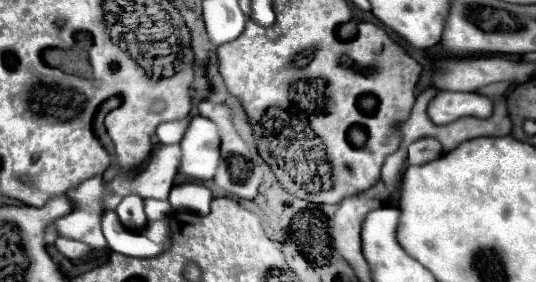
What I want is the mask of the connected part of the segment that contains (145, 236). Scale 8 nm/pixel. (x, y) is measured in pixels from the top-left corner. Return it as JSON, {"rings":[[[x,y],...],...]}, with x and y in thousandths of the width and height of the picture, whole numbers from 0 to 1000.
{"rings":[[[274,709],[278,723],[278,787],[271,801],[271,823],[241,823],[229,809],[229,794],[222,787],[222,773],[215,766],[211,745],[196,745],[192,773],[188,773],[188,816],[192,816],[192,837],[200,837],[200,858],[203,858],[203,879],[222,894],[222,901],[233,901],[233,908],[252,908],[252,915],[285,915],[285,908],[297,908],[304,894],[315,887],[319,872],[319,809],[315,809],[315,766],[308,752],[308,723],[315,716],[297,716],[297,709]]]}

